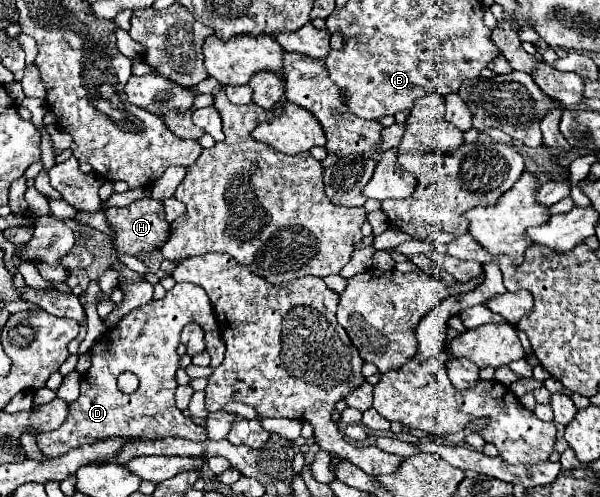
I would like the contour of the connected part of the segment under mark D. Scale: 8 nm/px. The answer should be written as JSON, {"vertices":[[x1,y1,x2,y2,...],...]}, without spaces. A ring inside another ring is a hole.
{"vertices":[[176,283,164,299,134,309,118,323,118,327,106,331,90,349,92,367,80,381,80,397,68,403,66,421,56,431,38,435,42,455,60,457,70,449,110,437,160,439,178,435,192,441,208,439,206,429,192,419,186,419,174,403,174,391,178,387,176,369,180,367,176,347,184,325,190,321,196,321,205,332,218,330,206,291,192,283],[124,371,130,371,140,379,140,387,132,395,126,395,116,387,116,379]]}

